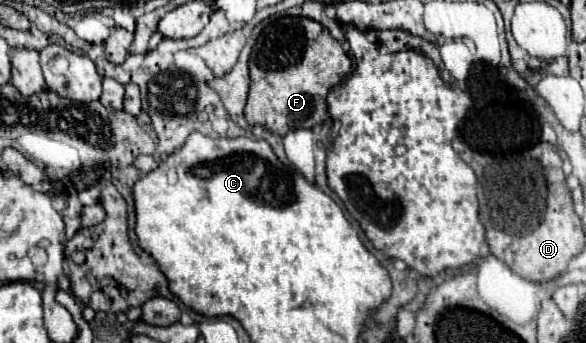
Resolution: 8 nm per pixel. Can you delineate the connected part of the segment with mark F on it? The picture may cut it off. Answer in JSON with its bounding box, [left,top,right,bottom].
[245,17,351,135]

